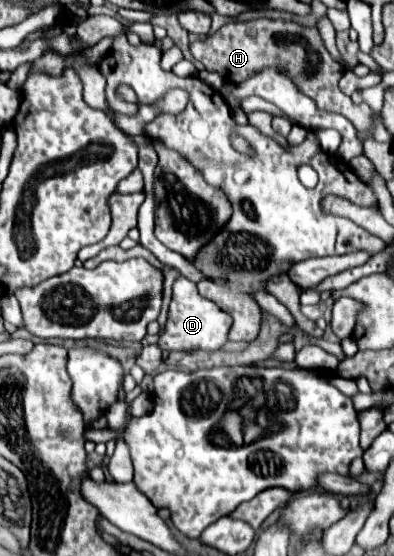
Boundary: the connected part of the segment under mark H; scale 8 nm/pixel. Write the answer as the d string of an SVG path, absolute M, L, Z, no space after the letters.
M270 19L232 21L226 23L222 29L218 29L214 35L208 35L204 41L200 39L192 43L190 51L194 59L198 59L206 67L206 71L218 73L224 81L232 85L244 83L246 79L254 77L254 73L260 73L262 67L278 67L286 77L292 77L294 85L304 95L318 101L320 109L336 111L348 117L356 125L356 129L364 133L364 145L378 143L372 137L372 127L378 113L368 105L364 105L362 111L362 107L354 105L352 99L338 89L338 79L344 75L344 67L328 53L316 29L302 29L296 23L270 21Z

